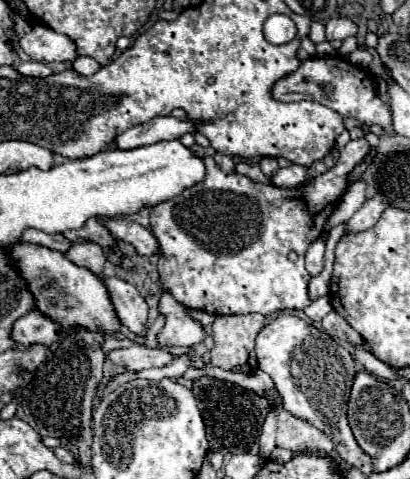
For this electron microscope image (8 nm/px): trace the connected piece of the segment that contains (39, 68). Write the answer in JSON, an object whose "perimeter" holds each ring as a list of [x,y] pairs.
{"perimeter":[[[31,60],[31,62],[23,62],[19,64],[17,72],[21,72],[23,76],[33,76],[33,78],[45,78],[51,74],[49,66],[43,64],[43,62],[37,62],[37,60]]]}

